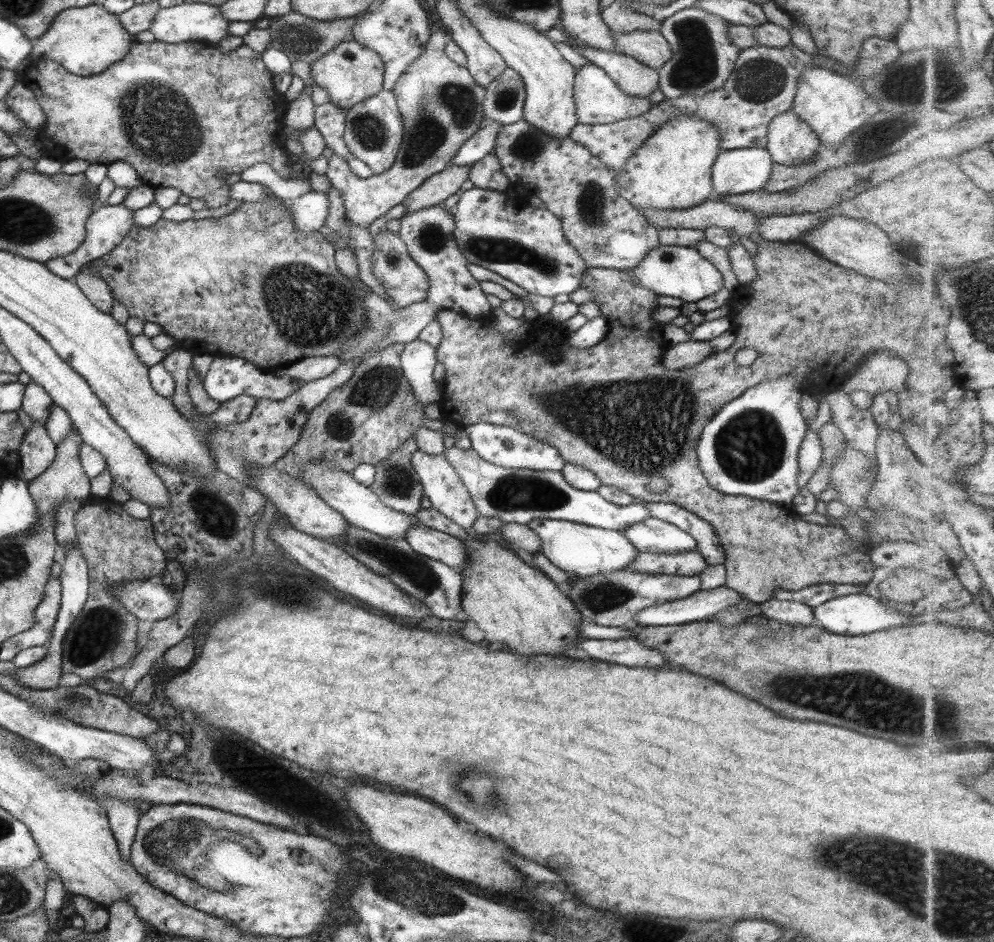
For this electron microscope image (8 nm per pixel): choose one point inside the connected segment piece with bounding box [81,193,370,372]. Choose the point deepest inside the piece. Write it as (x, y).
(222, 287)

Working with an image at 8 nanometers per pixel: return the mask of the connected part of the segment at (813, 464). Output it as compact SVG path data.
M808 428L798 450L796 483L799 488L803 488L810 481L820 465L822 454L823 447L818 437L818 431Z

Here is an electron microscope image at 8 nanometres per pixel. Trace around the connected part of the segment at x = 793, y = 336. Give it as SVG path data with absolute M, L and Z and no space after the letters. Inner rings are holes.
M753 237L753 241L756 252L752 258L757 278L749 284L738 285L733 289L727 304L730 308L727 316L731 318L731 322L739 326L738 332L732 336L728 348L723 352L711 353L694 365L677 370L664 370L662 365L663 353L671 345L662 337L661 325L651 320L652 312L658 307L657 295L639 286L627 271L587 267L583 272L580 288L595 293L593 303L597 304L608 327L608 332L601 342L587 349L572 347L566 341L566 333L560 324L543 328L545 320L541 316L532 323L526 337L514 341L501 337L501 334L493 328L489 316L471 320L452 310L440 310L435 320L441 326L443 338L435 349L436 361L446 368L439 401L443 419L458 428L475 423L514 428L539 442L551 445L565 463L592 472L600 484L616 486L639 502L670 502L696 514L715 529L717 538L727 554L722 564L726 572L724 585L736 590L751 602L762 603L771 599L774 588L795 592L813 584L854 586L866 583L873 574L870 561L871 547L893 540L911 542L919 546L927 546L933 542L939 544L953 564L951 577L954 577L954 571L966 557L966 552L962 544L959 544L959 538L949 526L949 522L943 518L919 522L895 510L877 507L873 510L874 519L865 525L867 545L854 546L854 542L847 539L847 534L842 531L839 524L825 526L811 524L796 518L791 508L786 506L751 497L720 493L702 475L696 448L703 427L717 414L719 407L738 398L747 388L767 379L774 379L779 375L795 375L804 393L815 391L830 393L837 390L843 379L849 377L849 372L855 370L868 354L877 348L883 348L892 350L906 362L907 401L911 403L923 405L936 399L954 380L953 364L942 365L937 360L936 347L921 347L915 340L923 320L919 312L921 304L925 306L927 298L933 300L937 298L935 284L933 288L927 288L927 284L919 282L885 284L881 280L873 280L869 276L861 276L847 268L836 266L820 258L806 245L794 244L791 241L771 242L756 237ZM741 348L751 348L757 352L751 365L739 366L733 361L735 352ZM656 474L662 476L666 482L666 489L660 493L652 493L647 488L650 478Z

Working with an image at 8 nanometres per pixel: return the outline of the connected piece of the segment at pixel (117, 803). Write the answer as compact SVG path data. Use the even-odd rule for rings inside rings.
M109 795L101 806L106 814L113 838L115 839L120 859L130 862L130 846L132 845L136 824L138 823L138 802L123 802Z

